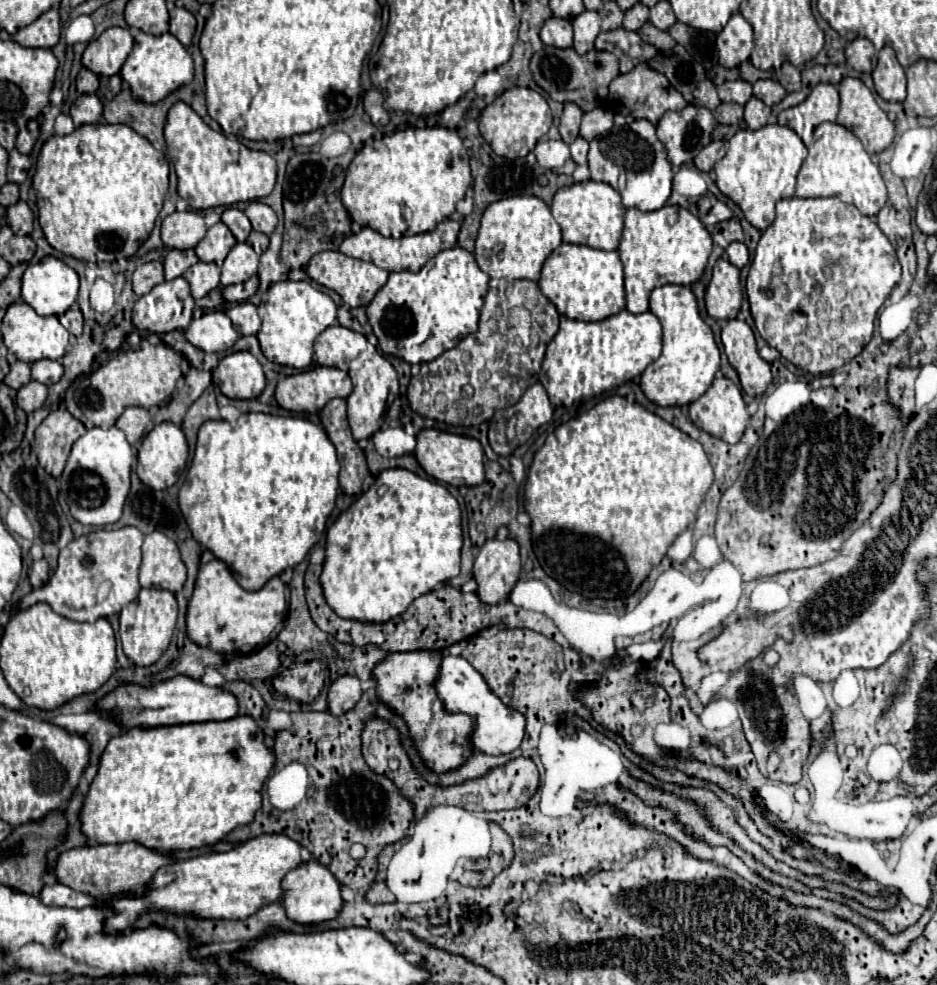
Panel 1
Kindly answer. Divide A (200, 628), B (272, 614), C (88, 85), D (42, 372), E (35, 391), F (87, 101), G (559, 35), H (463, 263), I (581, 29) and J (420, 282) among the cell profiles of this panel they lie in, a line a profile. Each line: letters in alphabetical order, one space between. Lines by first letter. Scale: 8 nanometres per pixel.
A B
C
D
E
F
G
H J
I

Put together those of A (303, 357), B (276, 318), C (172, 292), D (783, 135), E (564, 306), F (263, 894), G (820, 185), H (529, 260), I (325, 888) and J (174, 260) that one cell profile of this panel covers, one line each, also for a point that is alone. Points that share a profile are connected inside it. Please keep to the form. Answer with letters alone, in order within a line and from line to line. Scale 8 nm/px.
A B
C
D
E
F
G
H
I
J

